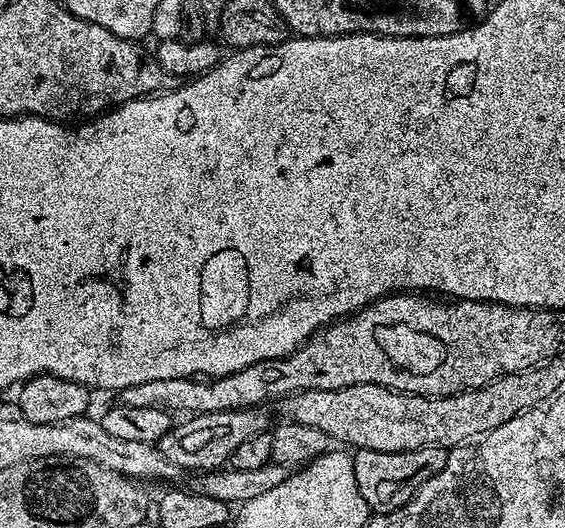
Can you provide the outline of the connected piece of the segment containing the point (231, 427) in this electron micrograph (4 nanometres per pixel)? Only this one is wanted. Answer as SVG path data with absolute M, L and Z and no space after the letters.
M261 408L246 410L222 410L212 414L197 414L184 417L183 422L176 421L165 436L161 436L157 443L158 450L169 464L173 464L180 471L195 470L206 472L226 467L230 463L233 452L240 444L245 444L258 434L266 434L272 429L273 421Z

